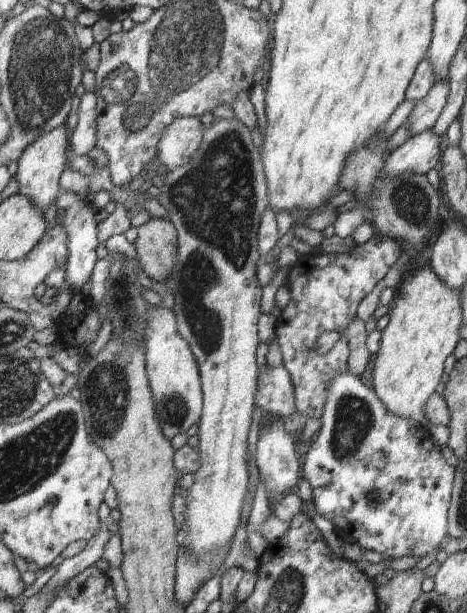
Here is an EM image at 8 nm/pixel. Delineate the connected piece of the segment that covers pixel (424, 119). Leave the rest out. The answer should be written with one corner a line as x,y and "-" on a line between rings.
448,81
436,82
424,100
414,106
408,120
410,136
418,136
426,130
432,130
438,121
449,96

